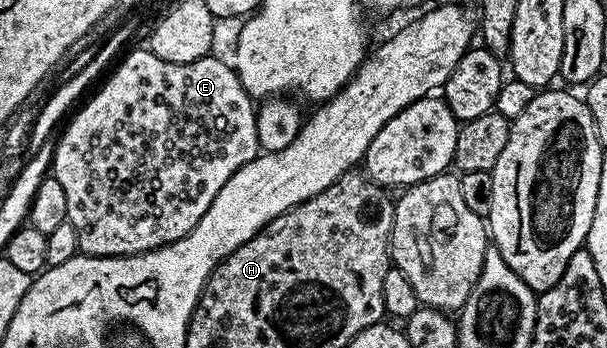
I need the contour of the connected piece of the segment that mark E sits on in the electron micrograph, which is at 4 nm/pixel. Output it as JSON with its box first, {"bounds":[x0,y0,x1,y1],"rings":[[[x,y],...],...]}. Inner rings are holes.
{"bounds":[52,48,260,258],"rings":[[[149,48],[142,50],[134,50],[118,67],[114,70],[114,75],[103,84],[98,90],[98,95],[71,120],[66,126],[66,131],[62,134],[62,139],[58,142],[58,147],[54,150],[54,170],[52,166],[52,177],[60,180],[60,188],[64,188],[64,200],[68,200],[68,208],[66,209],[66,221],[72,224],[72,228],[76,228],[76,236],[78,237],[78,249],[81,253],[88,256],[100,256],[101,258],[115,258],[116,256],[128,256],[129,254],[143,254],[149,250],[155,250],[161,246],[167,246],[169,242],[180,240],[188,232],[192,232],[192,228],[196,228],[196,224],[200,220],[200,216],[204,216],[204,212],[208,212],[208,208],[212,204],[212,200],[216,200],[216,192],[220,192],[220,188],[224,188],[224,184],[228,184],[228,180],[240,168],[244,168],[244,164],[248,164],[253,158],[257,158],[260,153],[258,145],[258,133],[256,132],[256,113],[255,99],[250,97],[250,93],[244,88],[244,84],[238,79],[238,72],[234,69],[229,61],[221,62],[215,56],[207,56],[196,60],[195,62],[185,62],[184,64],[176,64],[168,60],[160,60],[160,56],[156,56]]]}

